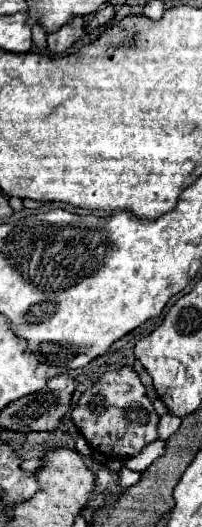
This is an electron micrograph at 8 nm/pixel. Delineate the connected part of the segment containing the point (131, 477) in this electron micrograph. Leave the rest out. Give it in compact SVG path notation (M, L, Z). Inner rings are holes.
M122 468L120 472L118 472L118 484L122 486L122 488L128 488L128 486L132 486L132 484L136 484L138 480L140 480L140 474L138 472L132 472L132 470L128 470L128 468Z

